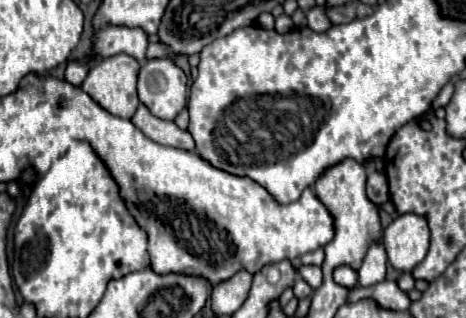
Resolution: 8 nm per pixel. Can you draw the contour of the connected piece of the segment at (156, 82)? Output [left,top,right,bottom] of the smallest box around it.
[138,58,188,120]

